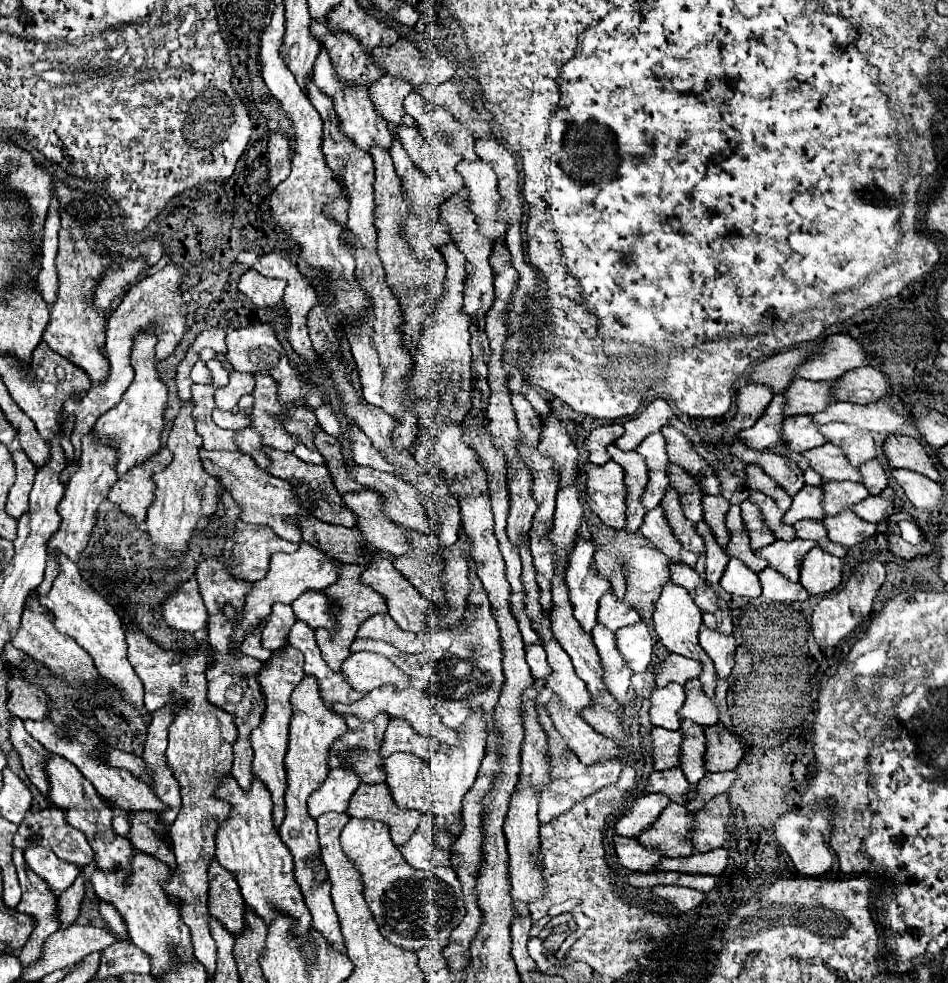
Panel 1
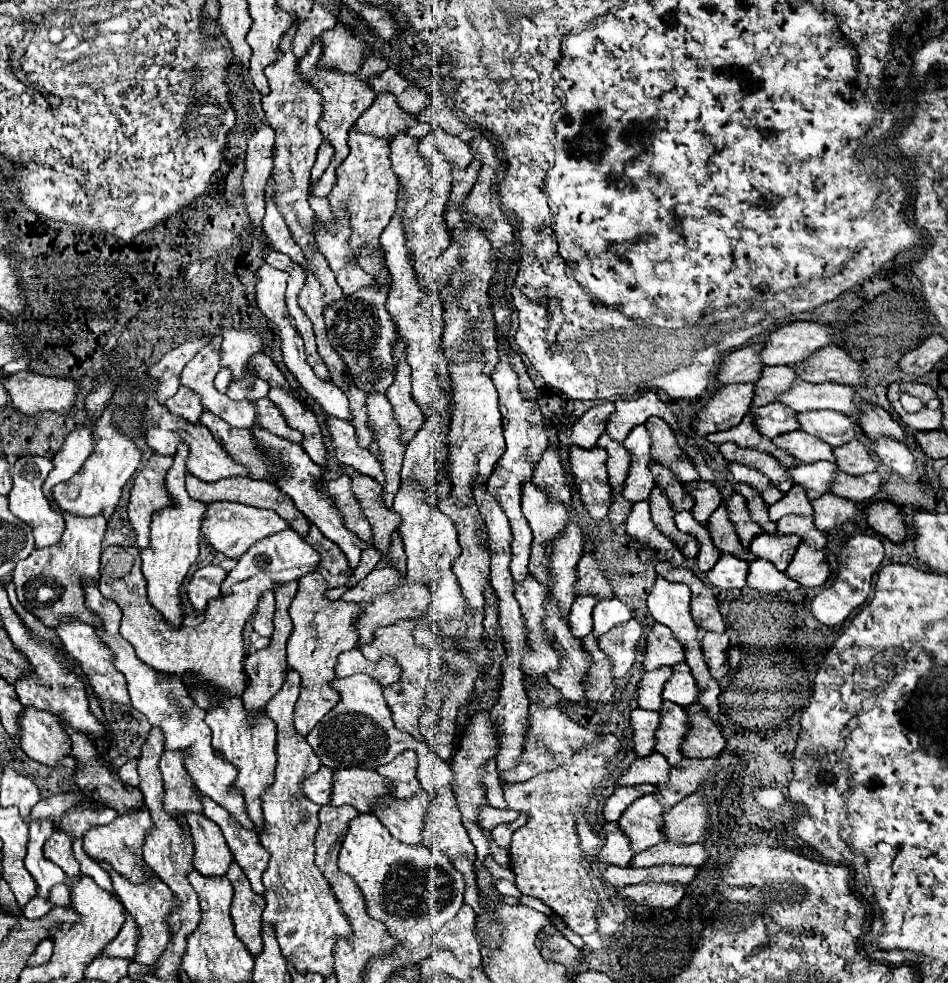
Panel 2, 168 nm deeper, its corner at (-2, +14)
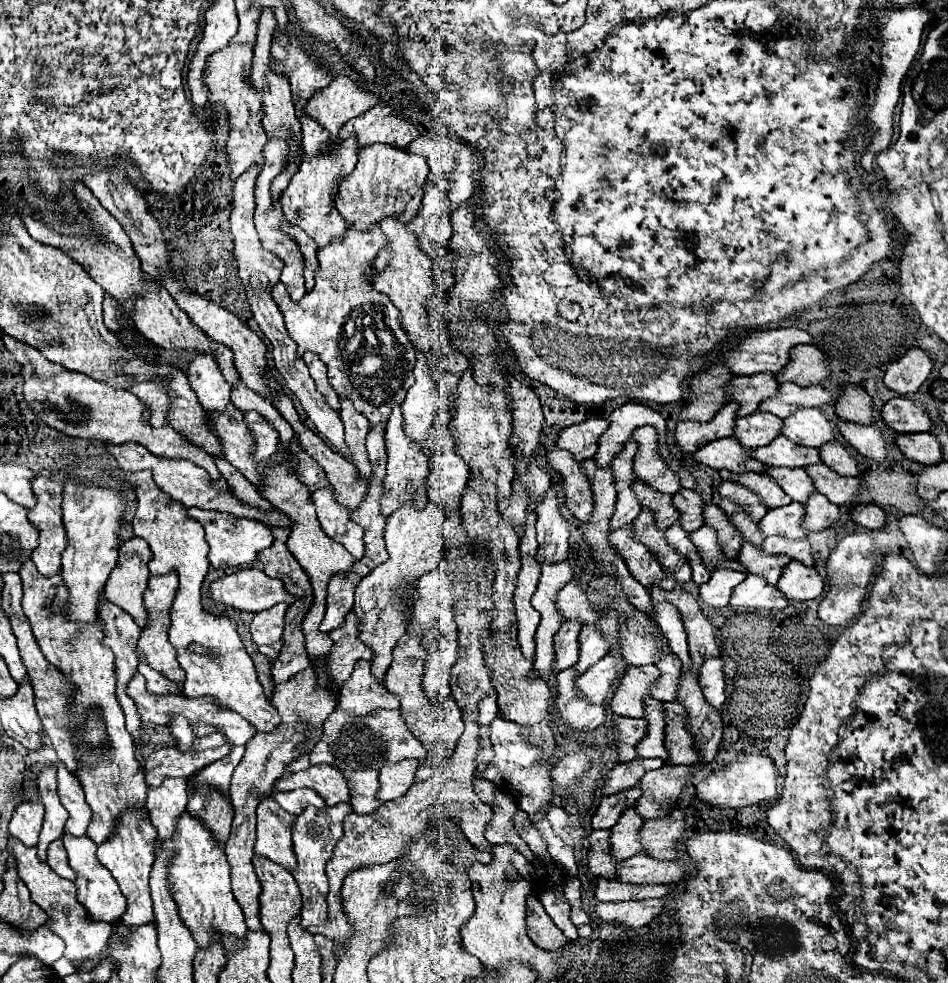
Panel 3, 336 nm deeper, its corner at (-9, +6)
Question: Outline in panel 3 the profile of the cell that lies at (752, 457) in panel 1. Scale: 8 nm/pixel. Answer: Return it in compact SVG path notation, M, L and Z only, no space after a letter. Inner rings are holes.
M721 470L719 476L723 480L739 480L739 484L751 488L753 492L759 492L759 496L763 496L763 500L767 500L769 508L779 508L779 506L787 506L793 500L783 492L783 488L767 474L759 474L759 472L745 472L745 474L733 474L729 470Z

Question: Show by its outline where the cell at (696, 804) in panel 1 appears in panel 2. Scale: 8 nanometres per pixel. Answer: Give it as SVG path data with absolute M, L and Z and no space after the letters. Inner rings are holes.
M684 758L684 764L672 766L668 782L658 784L656 796L660 796L660 804L664 804L664 808L672 808L680 800L684 800L698 788L698 784L706 778L712 766L714 760L698 760L698 758Z

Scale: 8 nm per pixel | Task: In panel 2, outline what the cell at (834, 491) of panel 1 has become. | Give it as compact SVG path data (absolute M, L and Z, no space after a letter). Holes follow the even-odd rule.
M814 462L788 468L788 472L792 476L792 482L804 486L808 498L814 500L830 492L830 484L834 480L834 474L838 472L838 466L834 462Z

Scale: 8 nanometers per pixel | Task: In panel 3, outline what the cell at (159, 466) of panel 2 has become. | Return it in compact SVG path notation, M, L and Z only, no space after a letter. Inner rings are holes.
M149 470L129 474L127 478L135 486L139 500L131 526L135 536L145 540L151 548L153 554L149 562L151 574L165 574L171 570L179 572L179 592L171 608L169 640L171 644L175 644L177 660L187 672L183 694L187 698L211 696L213 704L219 710L237 712L255 728L255 732L267 732L267 734L273 732L281 722L279 712L275 712L275 706L265 698L263 688L255 674L253 660L243 648L237 630L233 628L229 618L211 616L201 606L201 584L209 568L209 560L207 560L209 544L205 540L203 526L187 514L187 508L181 502L173 502L169 494L163 494L163 490L157 488L153 474ZM191 642L211 648L213 656L195 656L193 652L187 650Z

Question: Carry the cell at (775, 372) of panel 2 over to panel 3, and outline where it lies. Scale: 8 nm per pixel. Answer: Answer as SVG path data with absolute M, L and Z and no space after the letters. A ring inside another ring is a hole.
M753 374L753 376L737 376L735 384L731 384L731 398L741 404L739 416L747 416L759 410L759 404L771 396L777 396L779 382L773 374Z

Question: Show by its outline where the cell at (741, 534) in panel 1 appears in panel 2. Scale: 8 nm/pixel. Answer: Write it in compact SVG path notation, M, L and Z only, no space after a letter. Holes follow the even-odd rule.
M720 506L710 518L708 518L708 532L710 532L710 538L714 542L714 546L720 550L720 552L726 552L726 554L732 554L732 556L738 556L740 552L744 554L744 548L738 544L738 536L734 532L734 526L730 524L730 520L726 518L726 508Z

